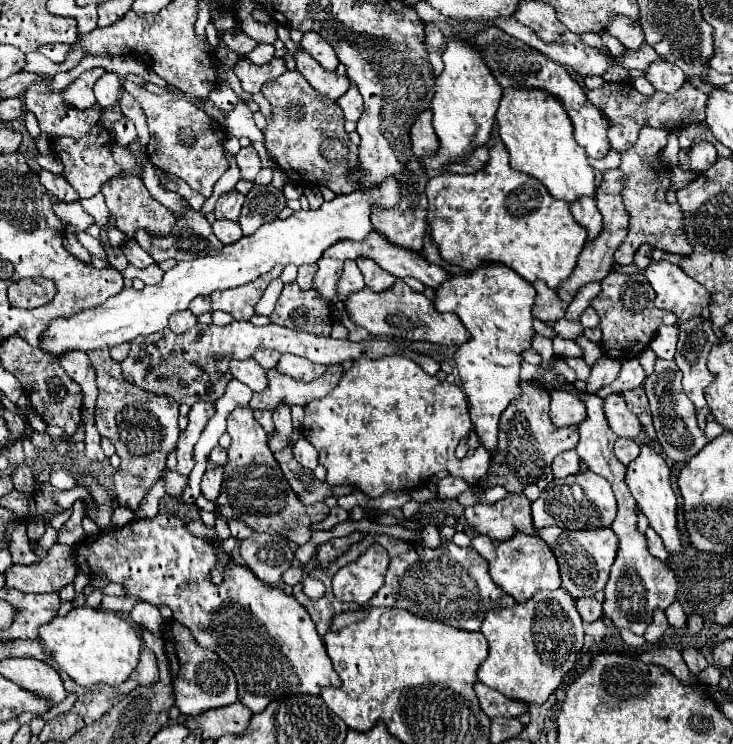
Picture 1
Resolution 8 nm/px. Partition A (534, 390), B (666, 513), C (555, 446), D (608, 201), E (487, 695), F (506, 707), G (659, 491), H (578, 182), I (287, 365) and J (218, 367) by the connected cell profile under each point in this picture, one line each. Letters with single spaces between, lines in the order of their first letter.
A C
B G
D
E F
H
I
J

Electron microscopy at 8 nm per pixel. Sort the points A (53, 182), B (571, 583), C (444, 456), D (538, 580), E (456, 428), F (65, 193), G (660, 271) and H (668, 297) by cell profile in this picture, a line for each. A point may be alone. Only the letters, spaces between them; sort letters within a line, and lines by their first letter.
A F
B
C E
D
G H

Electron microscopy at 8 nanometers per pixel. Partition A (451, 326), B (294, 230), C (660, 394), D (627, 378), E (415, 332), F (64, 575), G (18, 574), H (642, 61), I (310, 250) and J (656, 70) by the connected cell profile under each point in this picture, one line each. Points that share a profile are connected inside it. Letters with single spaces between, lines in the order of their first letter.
A E
B I
C
D
F G
H
J

